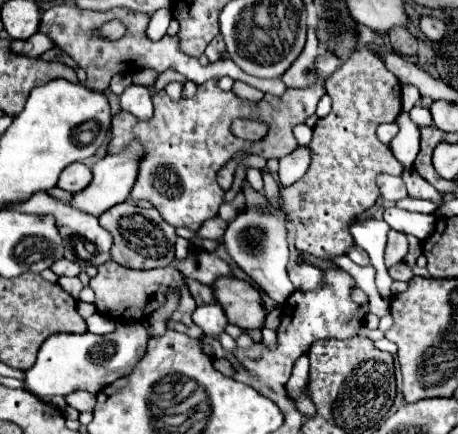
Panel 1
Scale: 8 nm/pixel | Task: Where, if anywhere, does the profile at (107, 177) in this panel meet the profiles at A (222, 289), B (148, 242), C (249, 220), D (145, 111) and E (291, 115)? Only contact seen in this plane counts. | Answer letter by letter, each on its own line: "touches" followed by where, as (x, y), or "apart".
A: apart
B: touches (111, 206)
C: apart
D: apart
E: touches (139, 162)

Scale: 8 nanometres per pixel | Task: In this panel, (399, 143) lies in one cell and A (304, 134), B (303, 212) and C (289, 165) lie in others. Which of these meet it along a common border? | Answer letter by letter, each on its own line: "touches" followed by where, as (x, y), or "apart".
A: apart
B: touches (396, 157)
C: apart

